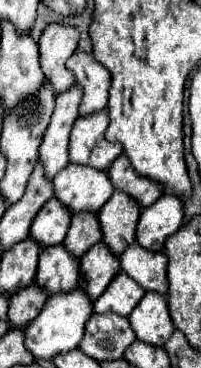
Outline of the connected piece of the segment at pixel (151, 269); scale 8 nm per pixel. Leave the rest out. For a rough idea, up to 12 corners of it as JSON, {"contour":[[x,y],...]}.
{"contour":[[137,242],[121,270],[147,292],[167,294],[167,258]]}

